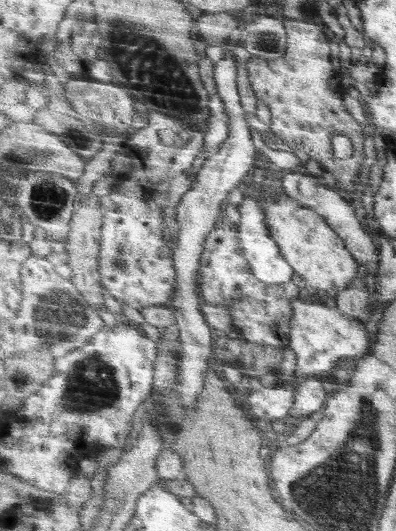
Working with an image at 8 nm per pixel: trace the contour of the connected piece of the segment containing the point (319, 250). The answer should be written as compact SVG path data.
M276 196L267 206L267 222L272 237L281 246L283 255L306 283L317 289L347 290L358 279L359 262L346 246L346 241L315 209L292 197Z

